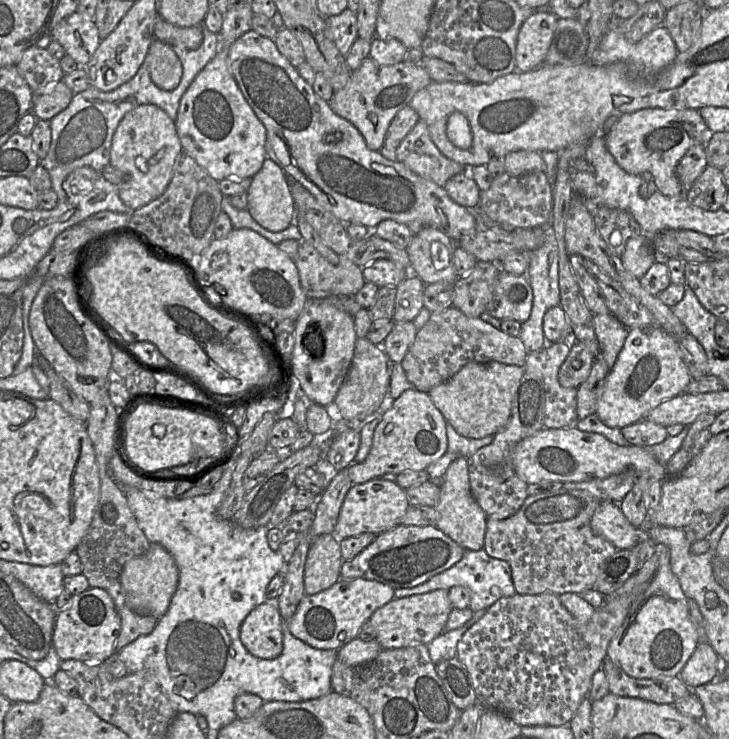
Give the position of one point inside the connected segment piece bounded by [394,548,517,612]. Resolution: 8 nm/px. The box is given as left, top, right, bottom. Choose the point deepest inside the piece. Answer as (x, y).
(488, 579)

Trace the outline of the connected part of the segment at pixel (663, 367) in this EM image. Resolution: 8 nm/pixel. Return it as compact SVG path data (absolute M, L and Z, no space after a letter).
M658 325L629 329L616 362L605 378L595 414L606 426L621 429L644 420L663 401L683 393L690 381L672 335Z

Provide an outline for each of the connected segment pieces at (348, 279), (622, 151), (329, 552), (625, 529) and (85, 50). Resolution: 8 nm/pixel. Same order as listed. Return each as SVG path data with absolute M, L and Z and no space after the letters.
M306 241L299 242L294 263L308 300L354 297L365 283L362 268L347 258L340 258L337 265L332 265Z
M644 108L620 115L612 126L603 132L605 145L617 164L626 172L642 175L650 172L657 189L668 197L685 196L677 177L677 165L694 144L707 144L710 130L697 109Z
M331 534L315 537L304 565L305 594L317 594L335 584L343 561L339 542Z
M601 501L591 522L593 532L611 542L617 550L633 548L643 538L640 528L635 528L625 518L619 505Z
M76 11L59 22L50 33L80 68L85 68L102 40L95 21Z

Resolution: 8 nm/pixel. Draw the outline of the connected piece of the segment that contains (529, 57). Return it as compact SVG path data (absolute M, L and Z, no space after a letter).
M548 11L534 13L522 23L516 42L516 71L532 71L544 63L558 19Z

